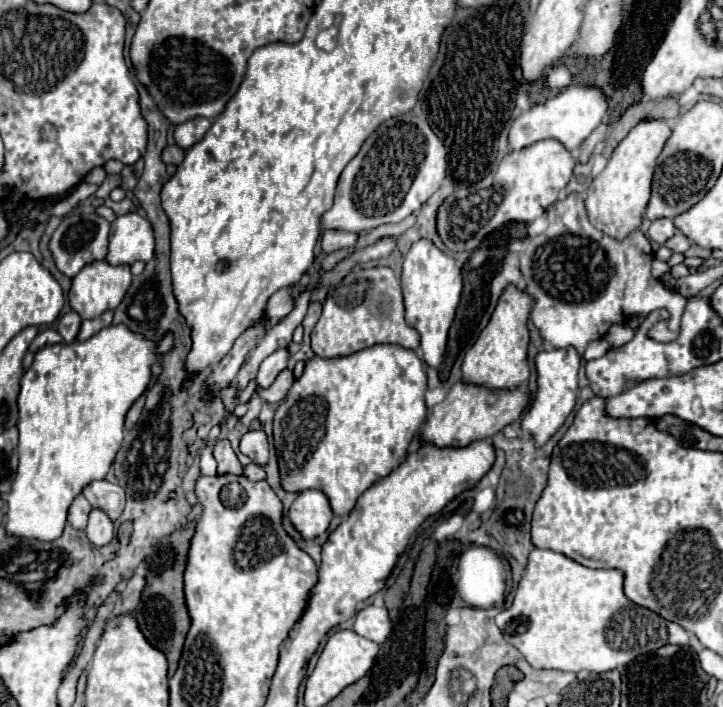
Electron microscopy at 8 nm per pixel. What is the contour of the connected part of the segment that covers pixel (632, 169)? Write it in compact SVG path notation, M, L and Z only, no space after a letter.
M645 120L639 122L619 142L619 146L613 150L607 168L591 182L587 190L585 208L595 228L599 228L601 232L605 232L615 240L623 240L641 226L651 196L651 178L653 178L655 162L669 136L671 130L665 120Z

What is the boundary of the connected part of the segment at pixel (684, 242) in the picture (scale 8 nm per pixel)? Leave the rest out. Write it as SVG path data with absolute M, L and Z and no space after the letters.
M675 232L667 242L665 242L667 248L671 248L673 252L687 252L689 246L691 246L691 240L687 240L687 236L683 236L681 232Z

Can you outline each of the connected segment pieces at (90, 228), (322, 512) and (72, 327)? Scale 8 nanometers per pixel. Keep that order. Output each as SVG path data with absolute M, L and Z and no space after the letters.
M73 212L71 216L65 216L63 222L57 226L53 236L49 238L49 250L55 260L55 266L65 276L73 278L83 266L105 260L107 256L107 242L109 242L109 222L95 212Z
M317 490L301 492L289 508L289 520L305 540L315 540L317 536L325 534L331 518L333 512L327 496Z
M67 312L65 316L59 318L57 322L57 332L61 334L61 338L65 342L73 342L77 338L77 332L79 332L79 326L81 326L81 318L77 312Z

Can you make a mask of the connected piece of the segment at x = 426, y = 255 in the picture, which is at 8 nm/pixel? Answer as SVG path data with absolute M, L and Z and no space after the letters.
M419 240L411 246L401 274L401 288L405 298L405 320L420 336L420 348L427 366L438 368L442 363L447 344L447 332L455 318L455 310L461 298L463 280L461 268L455 260L435 248L429 240Z

